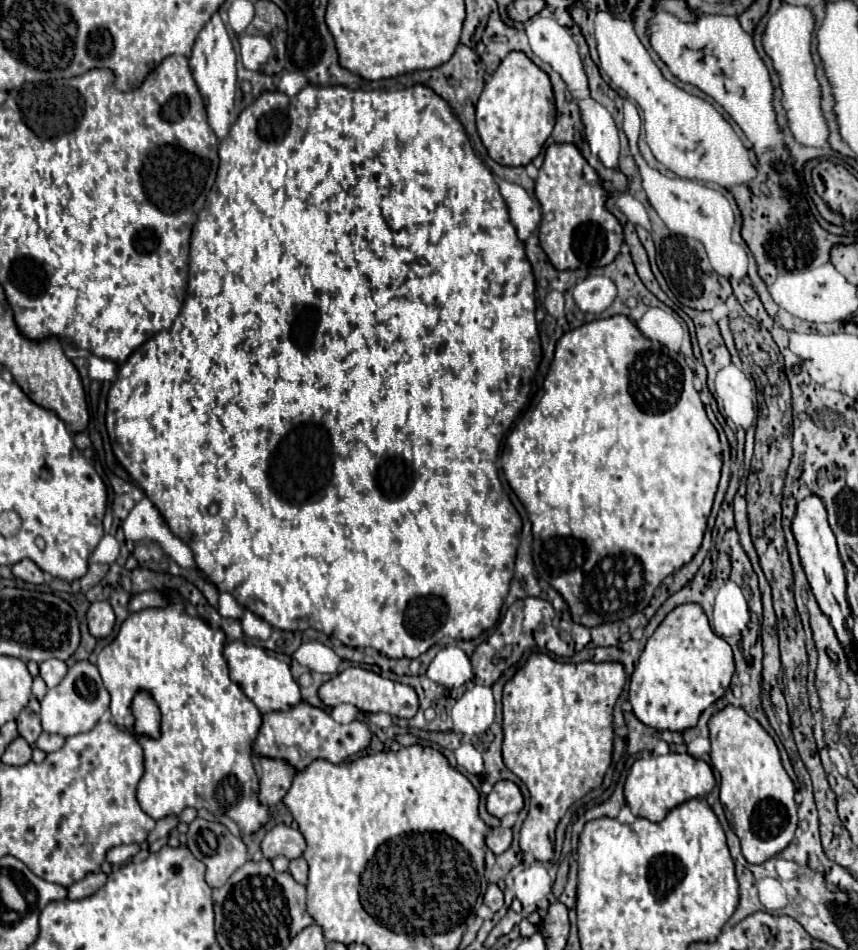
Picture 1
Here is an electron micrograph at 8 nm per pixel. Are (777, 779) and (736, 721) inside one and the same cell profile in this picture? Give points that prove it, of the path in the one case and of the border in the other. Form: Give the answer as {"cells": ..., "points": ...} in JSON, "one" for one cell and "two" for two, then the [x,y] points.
{"cells":"one","points":[[769,766]]}

